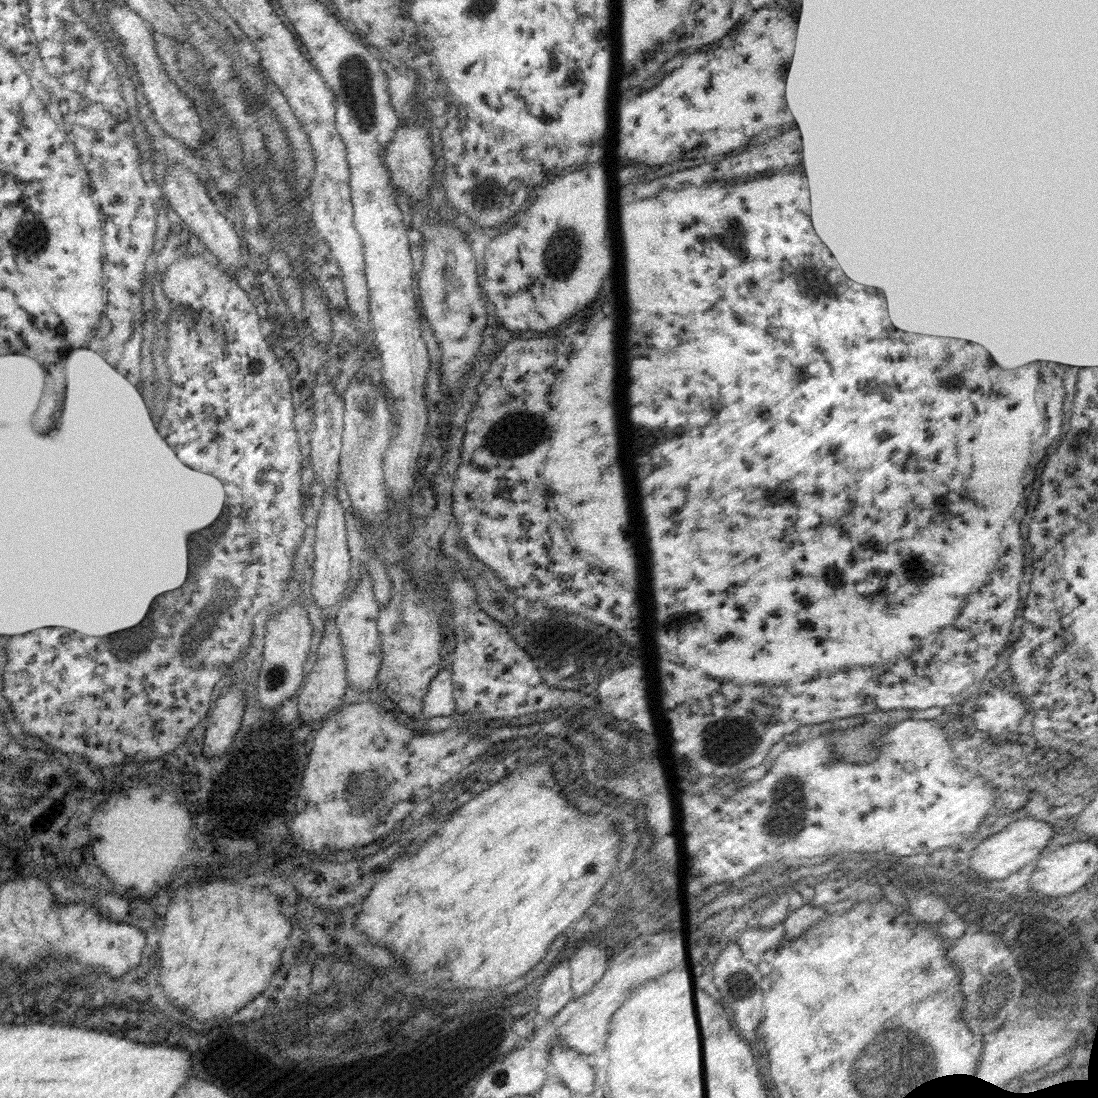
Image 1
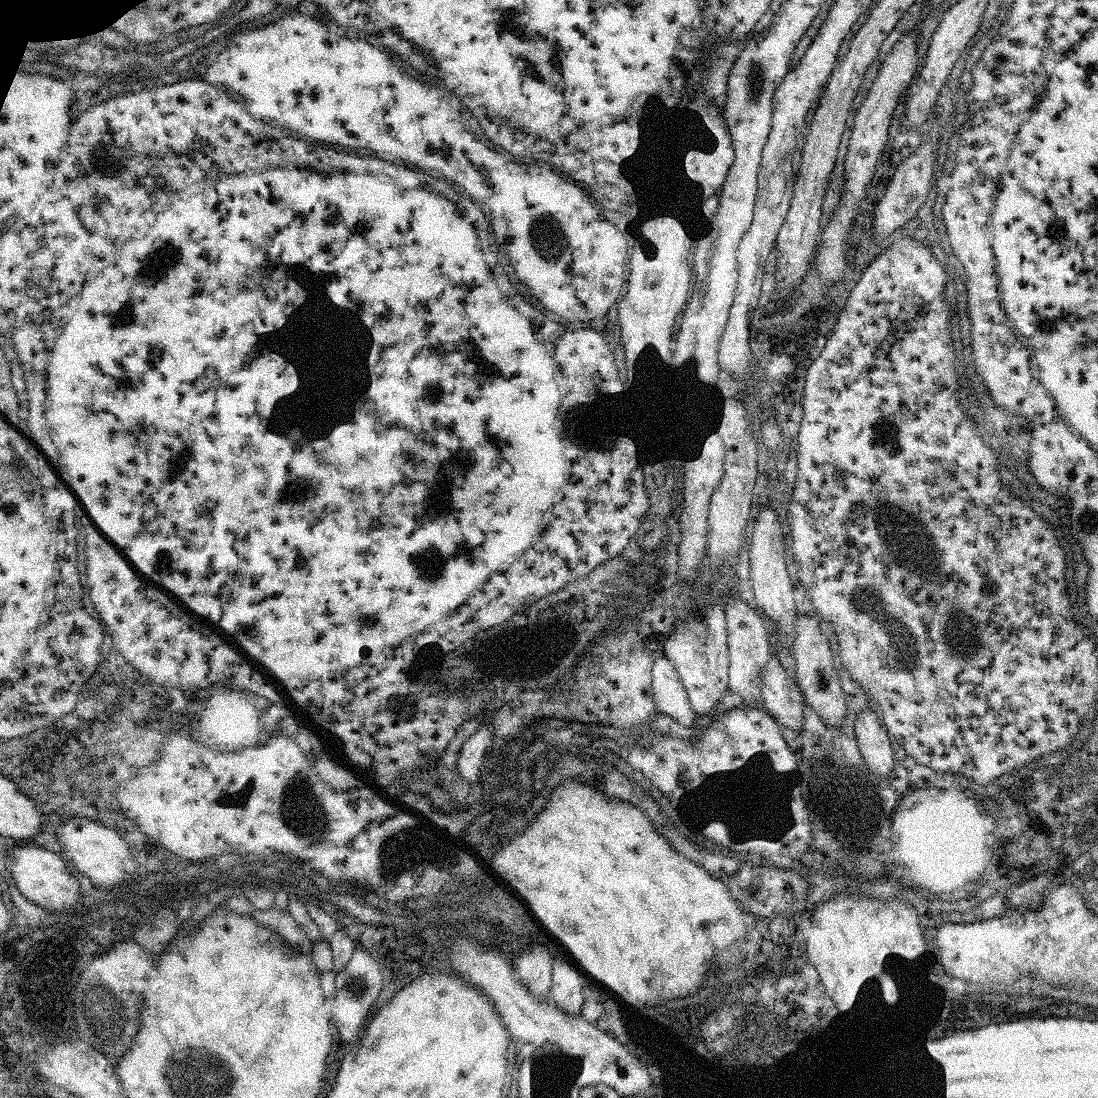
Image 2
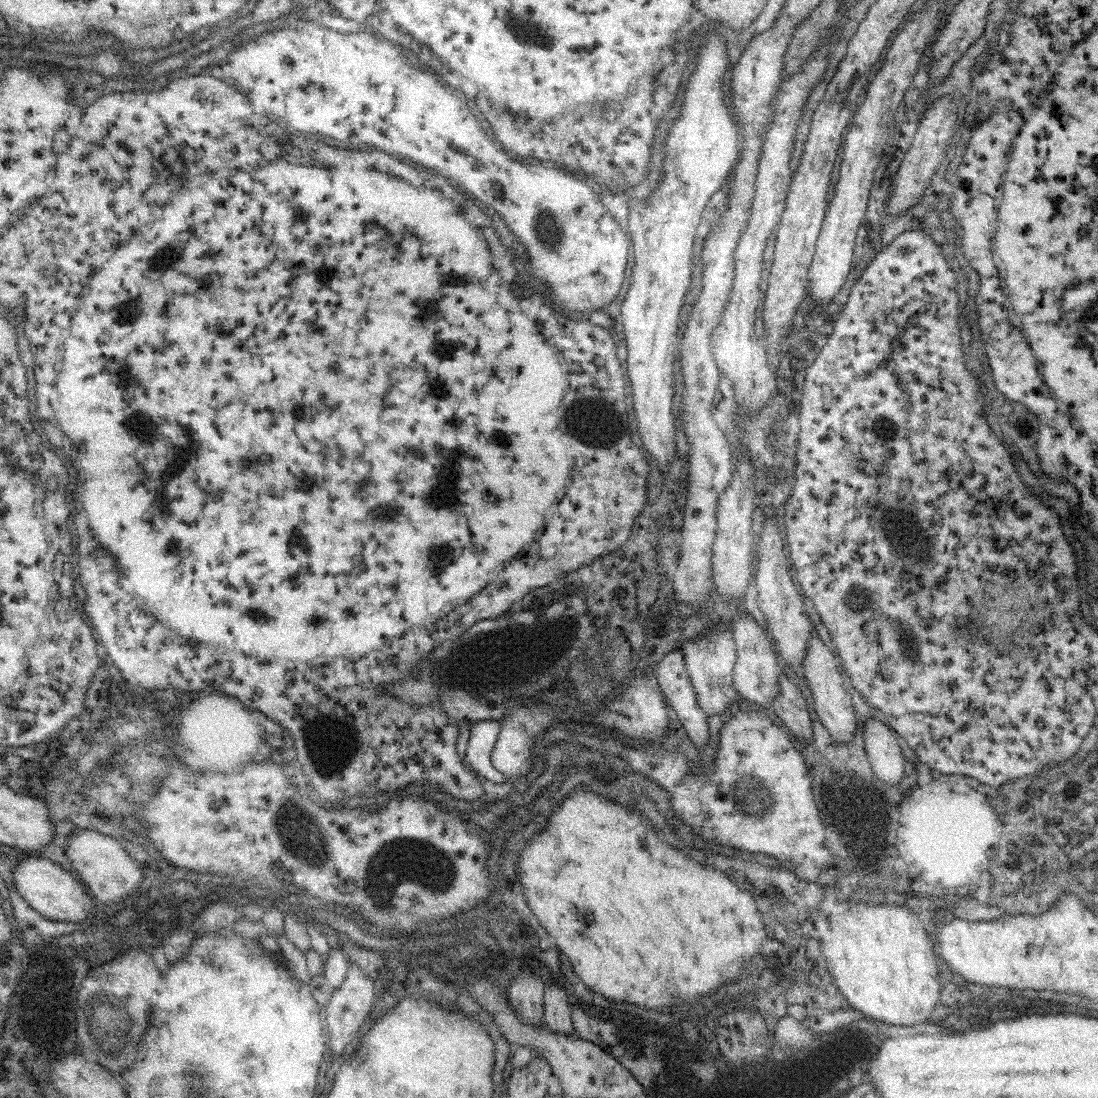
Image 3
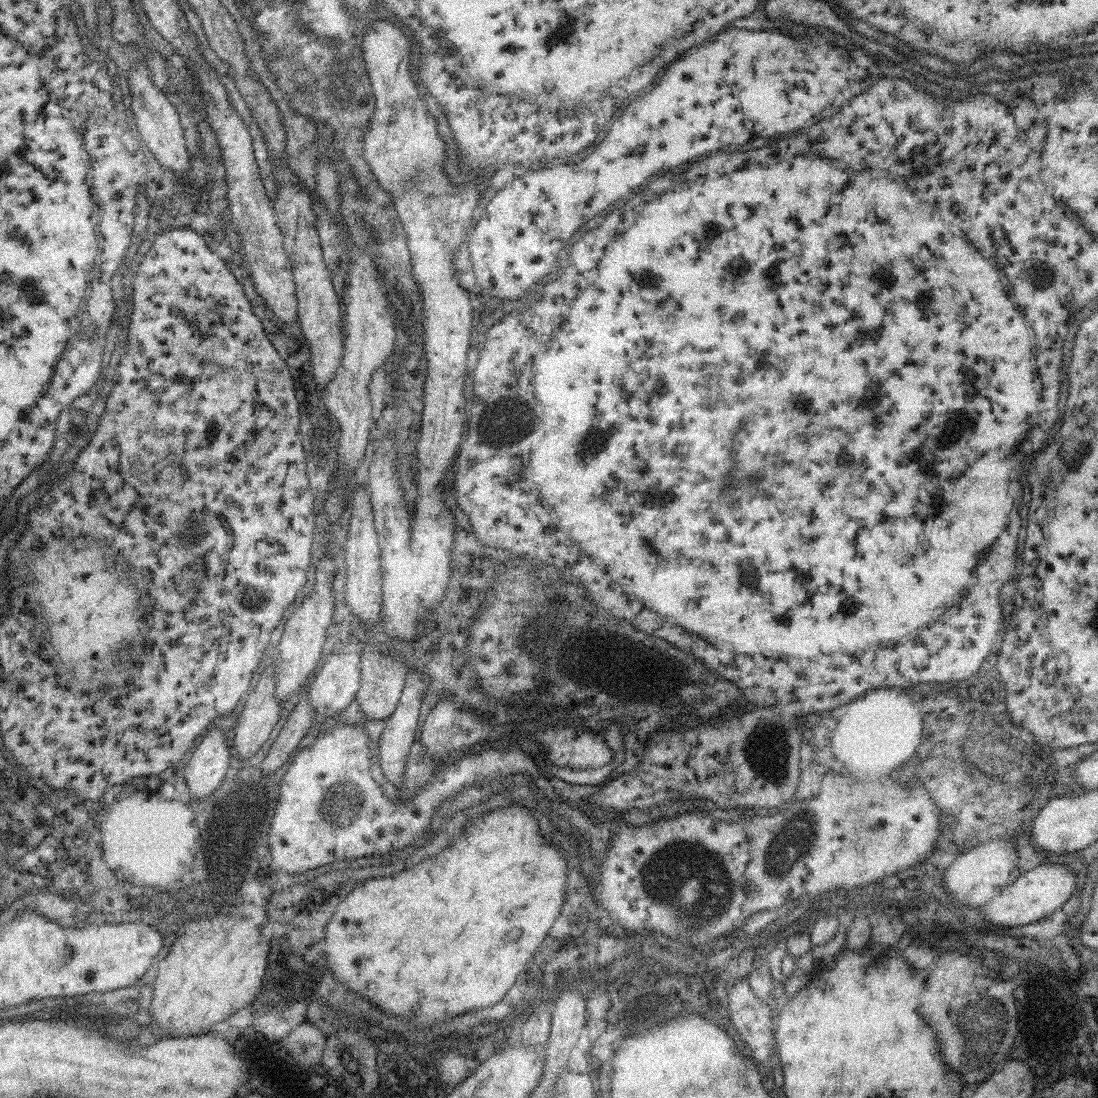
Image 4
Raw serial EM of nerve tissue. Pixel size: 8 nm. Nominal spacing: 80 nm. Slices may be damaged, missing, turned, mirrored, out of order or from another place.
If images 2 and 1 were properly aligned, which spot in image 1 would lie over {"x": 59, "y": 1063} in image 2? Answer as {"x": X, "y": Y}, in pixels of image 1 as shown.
{"x": 1030, "y": 1049}

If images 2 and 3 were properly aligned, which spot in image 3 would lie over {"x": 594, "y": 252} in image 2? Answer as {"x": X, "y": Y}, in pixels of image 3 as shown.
{"x": 596, "y": 250}

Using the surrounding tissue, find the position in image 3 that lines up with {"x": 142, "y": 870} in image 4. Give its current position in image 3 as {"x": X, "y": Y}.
{"x": 955, "y": 870}

